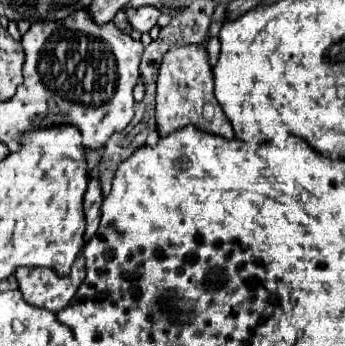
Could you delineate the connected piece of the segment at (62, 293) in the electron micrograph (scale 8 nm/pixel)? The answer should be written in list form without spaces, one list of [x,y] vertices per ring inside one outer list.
[[[18,268],[16,278],[18,288],[20,280],[28,282],[28,296],[24,296],[28,304],[48,308],[52,312],[62,310],[80,286],[70,276],[58,276],[56,272],[50,272],[50,268]]]

